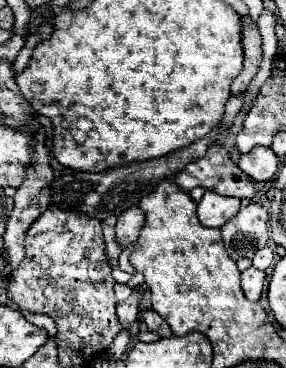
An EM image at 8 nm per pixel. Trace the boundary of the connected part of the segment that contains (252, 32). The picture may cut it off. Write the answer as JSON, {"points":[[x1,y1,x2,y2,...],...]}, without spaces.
{"points":[[242,17,242,47,244,47,244,69,232,81,232,95,240,95,246,91,248,83,260,69,262,61,262,39,258,27,252,23,250,17]]}

